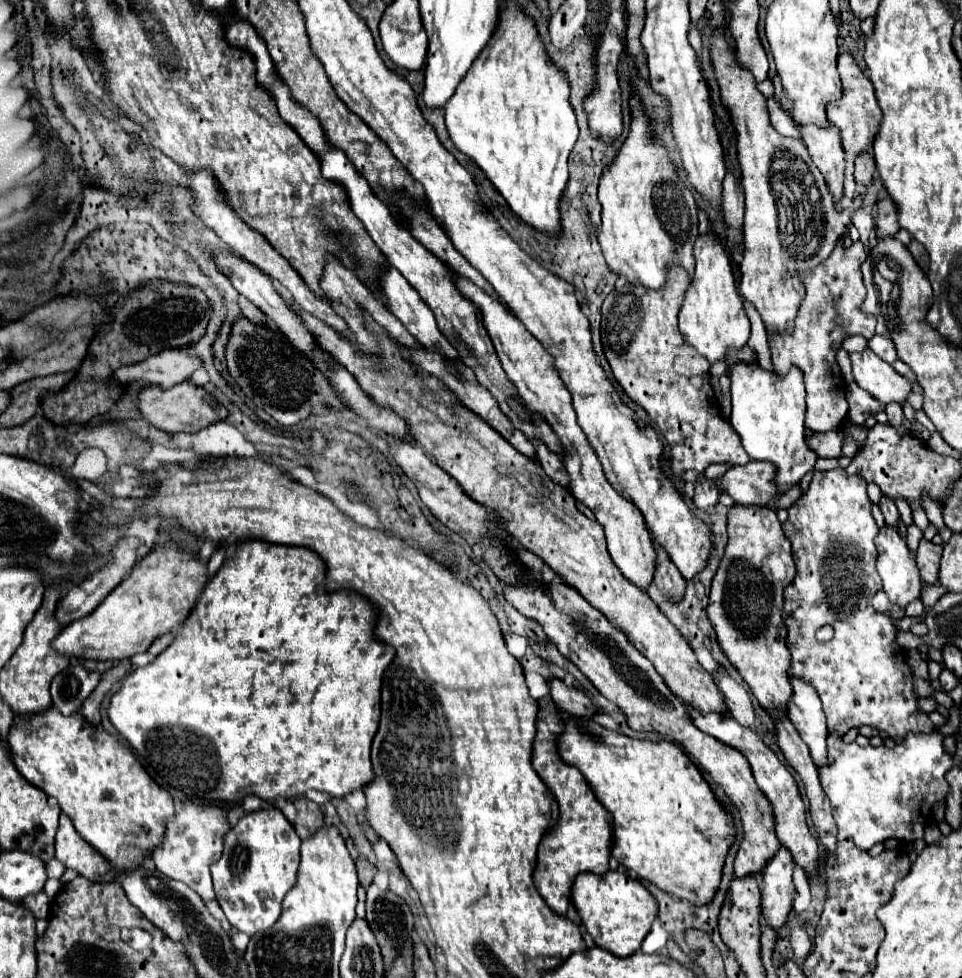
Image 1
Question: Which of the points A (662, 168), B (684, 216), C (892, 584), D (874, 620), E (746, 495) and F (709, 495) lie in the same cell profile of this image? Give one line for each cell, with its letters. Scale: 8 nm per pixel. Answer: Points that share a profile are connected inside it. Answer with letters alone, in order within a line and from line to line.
A B
C
D
E
F

